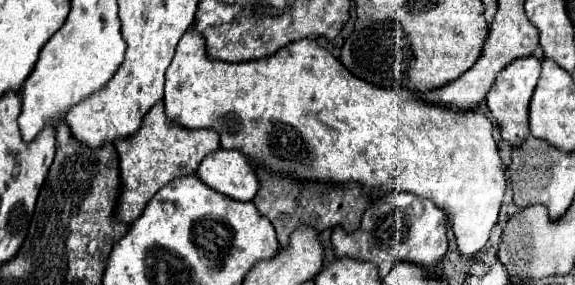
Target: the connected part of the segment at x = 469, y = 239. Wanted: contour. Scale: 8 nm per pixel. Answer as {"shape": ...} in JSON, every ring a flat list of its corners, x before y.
{"shape":[[192,28,186,30,186,34,180,38,178,46,176,46,176,54,172,64,166,70,166,96,164,96,164,106,166,106,166,116,168,120,172,120,174,124,186,126,188,130,198,130,198,128,210,128,216,130,220,134,220,144,224,150,240,150,246,158,248,164,252,166,252,170,256,172,258,168,262,168,266,174,272,176,282,176,288,178,292,182,320,182,320,184,358,184,364,190,364,196,368,196,372,202,388,196,390,192,396,190,406,190,412,192,420,198,428,198,432,200,438,208,442,208,448,216,448,222,454,230,456,236,456,244,460,248,462,254,474,254,478,252,490,236,490,230,494,228,496,220,498,220,498,210,504,198,504,188,506,188,506,178,504,178,504,168,502,168,502,158,498,154,498,146,496,140,492,138,492,122,488,120,486,114,482,114,480,110,452,110,446,108,442,104,430,104,426,100,420,98,418,90,396,90,396,88,378,88,374,84,366,84,362,80,358,80,356,76,352,76,340,60,336,60,328,50,320,48,314,40,298,40,292,42,288,46,284,46,282,50,278,50,274,56,264,58,264,60,254,60,254,62,240,62,240,64,232,64,232,62,216,62,216,60,208,60,206,52,204,52,204,40,198,32,194,32]]}

